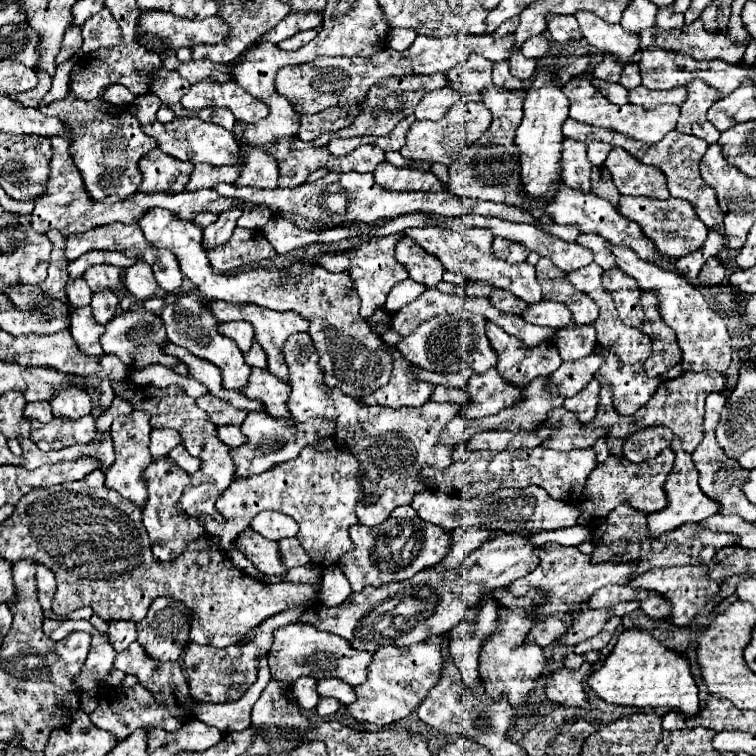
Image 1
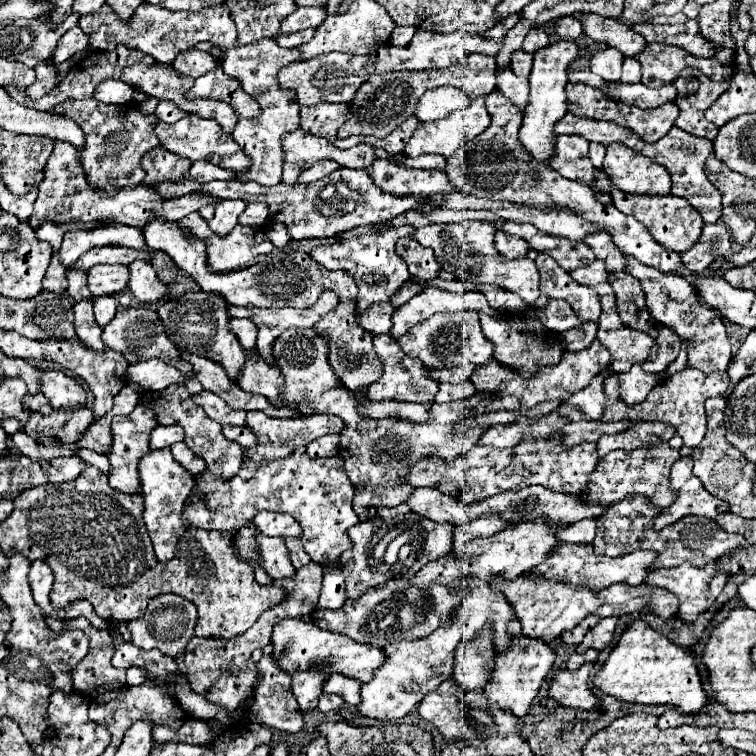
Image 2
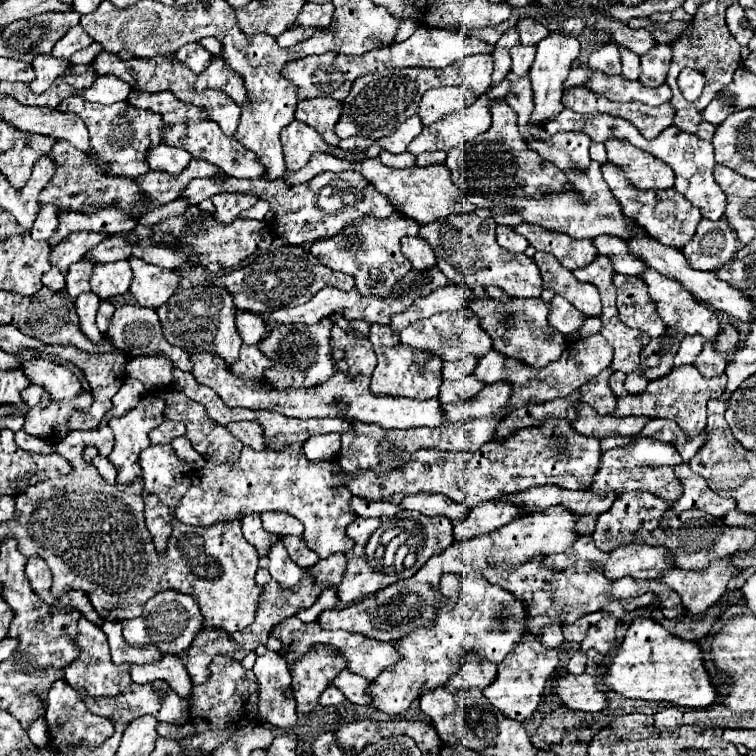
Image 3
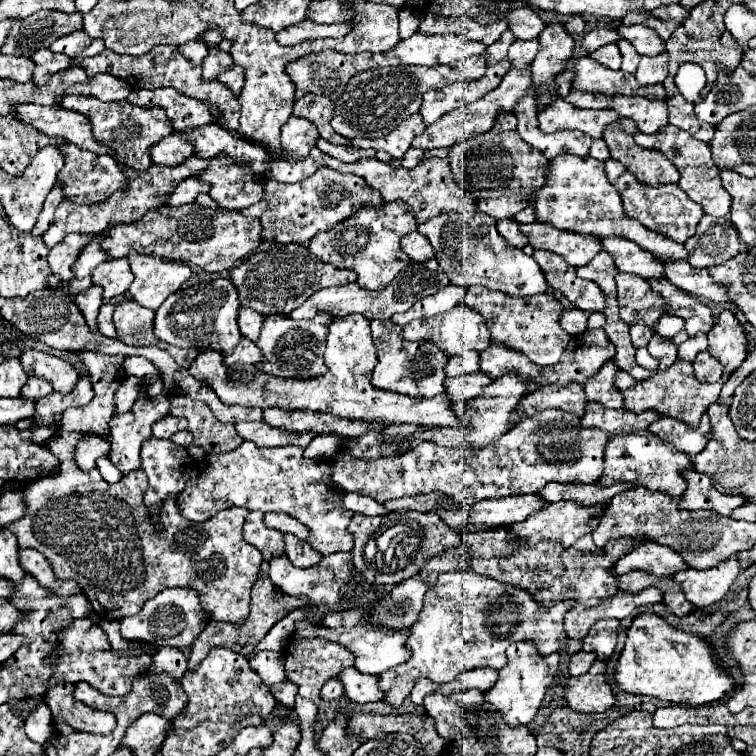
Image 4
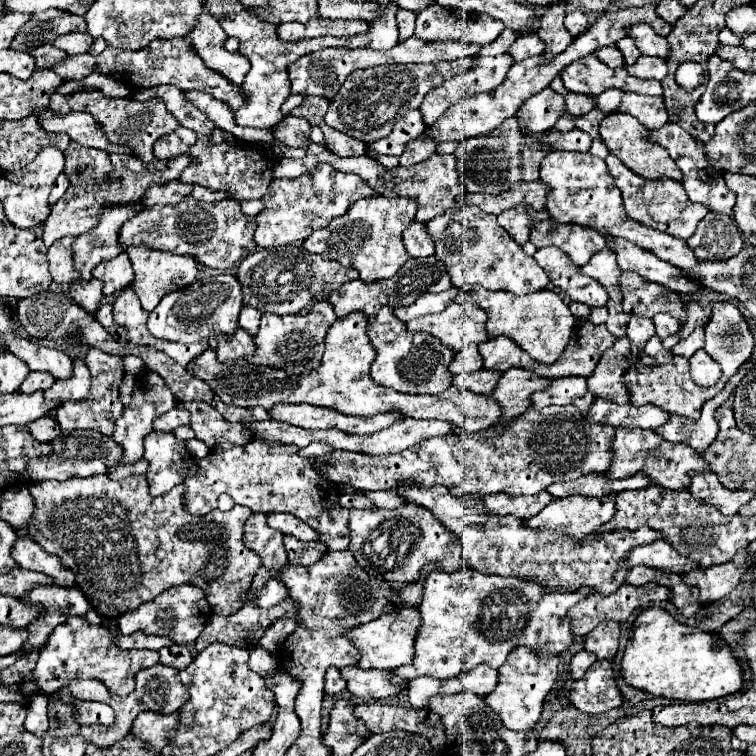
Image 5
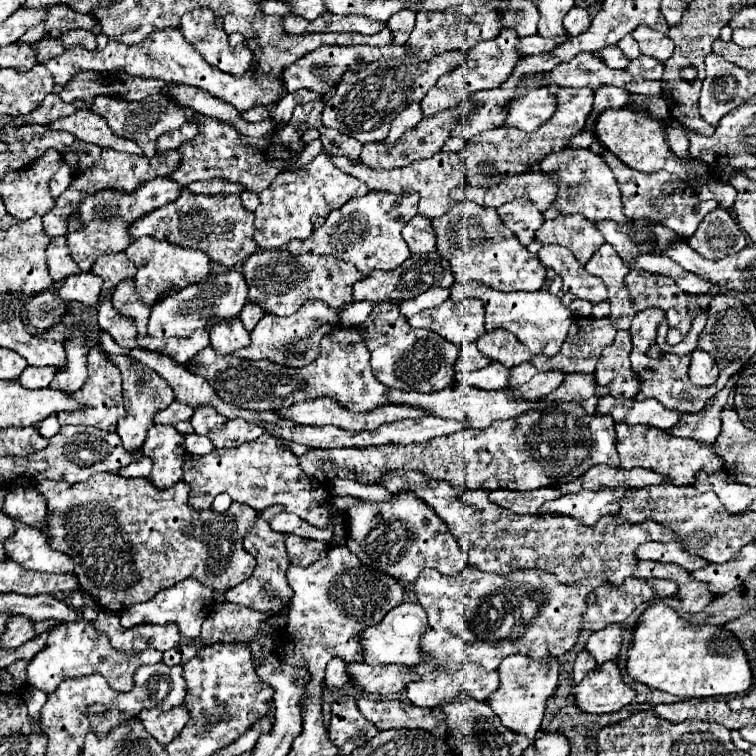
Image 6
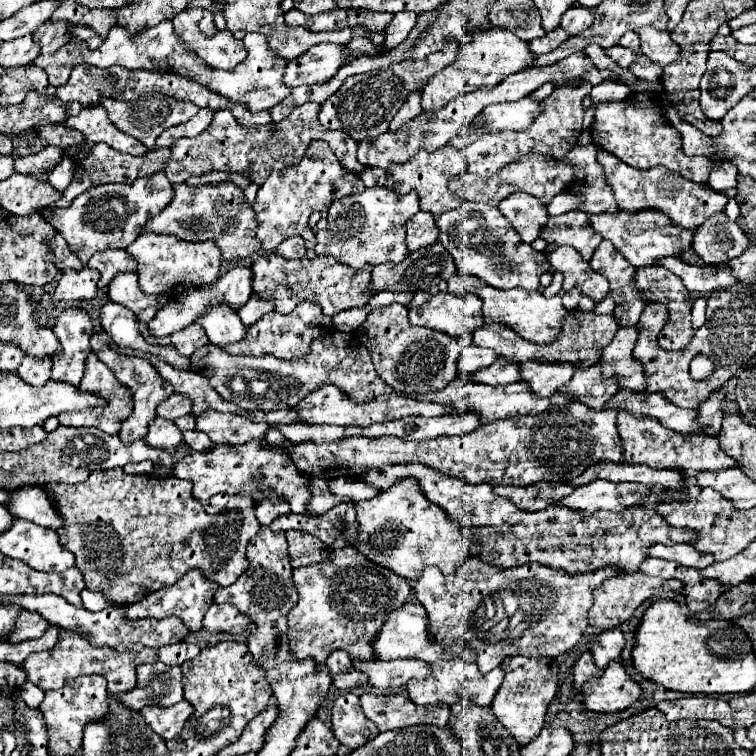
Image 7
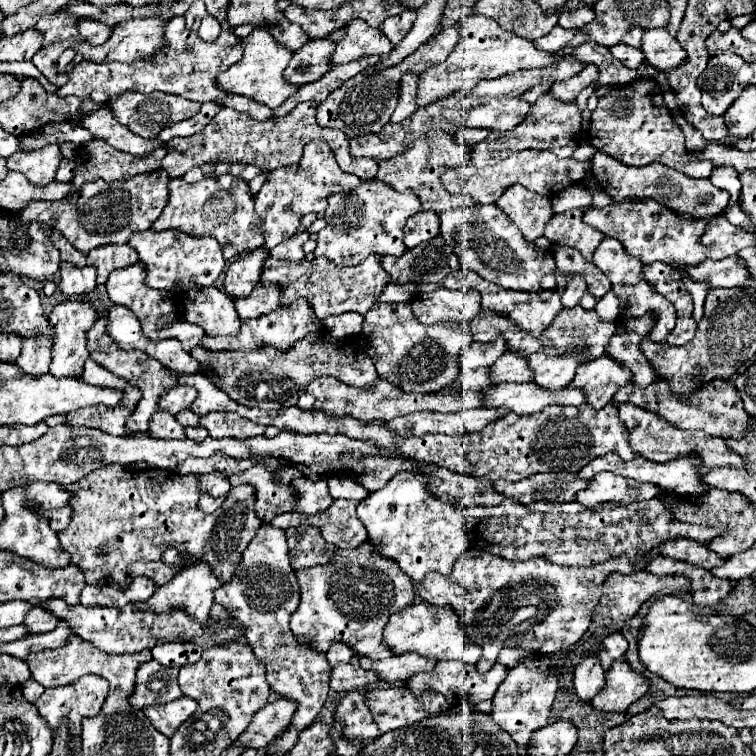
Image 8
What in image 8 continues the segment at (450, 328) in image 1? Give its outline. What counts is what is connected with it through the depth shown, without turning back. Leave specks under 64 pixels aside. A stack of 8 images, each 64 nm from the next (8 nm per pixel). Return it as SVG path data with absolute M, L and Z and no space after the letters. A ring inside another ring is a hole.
M438 288L428 294L418 294L410 304L414 318L422 324L458 322L466 330L474 316L482 312L480 294L476 290Z

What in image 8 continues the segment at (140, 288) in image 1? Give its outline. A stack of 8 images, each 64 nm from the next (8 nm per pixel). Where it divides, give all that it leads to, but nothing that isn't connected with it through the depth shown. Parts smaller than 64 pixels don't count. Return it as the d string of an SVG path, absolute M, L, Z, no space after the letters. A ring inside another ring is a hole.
M134 232L132 240L128 242L140 262L146 268L146 280L144 284L148 288L156 288L156 290L168 290L168 292L188 292L192 288L206 288L212 286L220 272L224 270L224 258L222 258L222 250L220 244L206 236L206 238L196 238L196 236L184 236L182 232Z

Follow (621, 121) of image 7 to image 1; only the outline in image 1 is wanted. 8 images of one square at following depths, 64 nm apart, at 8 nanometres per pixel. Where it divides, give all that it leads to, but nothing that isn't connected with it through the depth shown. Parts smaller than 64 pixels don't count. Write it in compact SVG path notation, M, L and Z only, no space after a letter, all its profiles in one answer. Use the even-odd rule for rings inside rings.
M614 148L606 158L606 168L612 174L612 180L620 194L624 196L648 196L666 200L668 186L664 174L658 168L640 164L636 158L628 156L622 148Z

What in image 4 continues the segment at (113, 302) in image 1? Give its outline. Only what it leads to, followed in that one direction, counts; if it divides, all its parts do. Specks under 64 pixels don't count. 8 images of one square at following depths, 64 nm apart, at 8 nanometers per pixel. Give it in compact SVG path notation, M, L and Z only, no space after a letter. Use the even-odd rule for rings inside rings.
M102 304L100 306L100 314L98 314L98 330L104 334L104 336L116 336L116 330L114 330L114 324L112 324L112 312L114 312L114 306L112 304Z

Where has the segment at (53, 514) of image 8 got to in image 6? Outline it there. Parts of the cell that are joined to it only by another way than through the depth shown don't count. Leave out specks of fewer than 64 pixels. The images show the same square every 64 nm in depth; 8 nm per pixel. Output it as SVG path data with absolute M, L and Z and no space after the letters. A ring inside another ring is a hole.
M16 486L8 490L8 498L2 506L2 512L22 524L44 526L46 504L44 504L44 498L34 488Z

